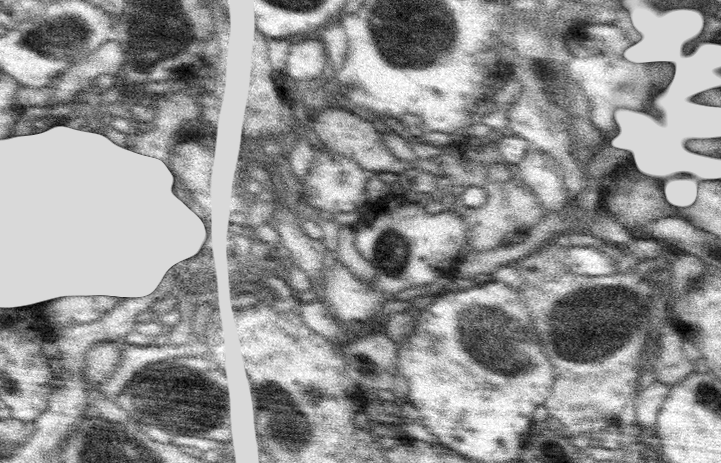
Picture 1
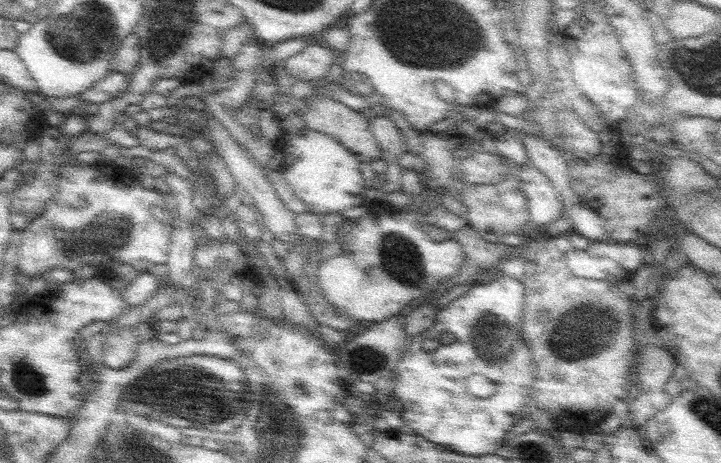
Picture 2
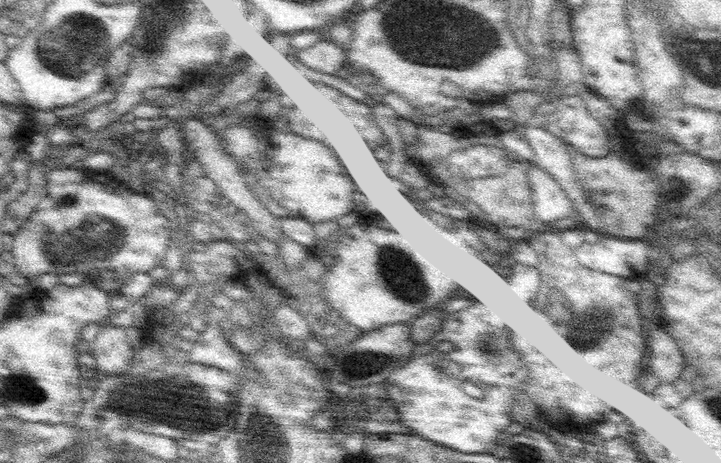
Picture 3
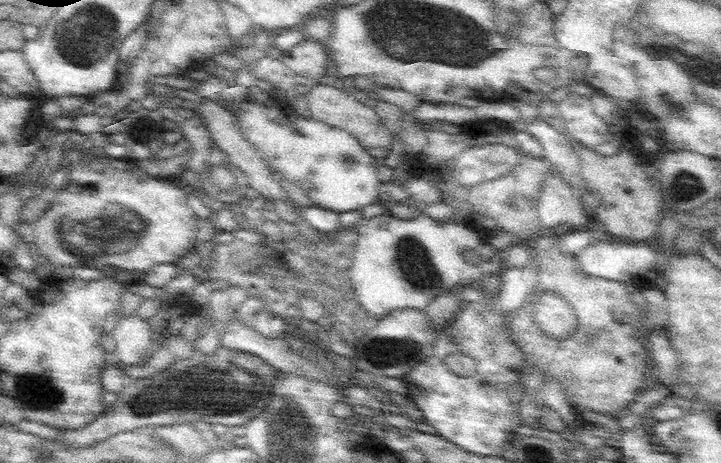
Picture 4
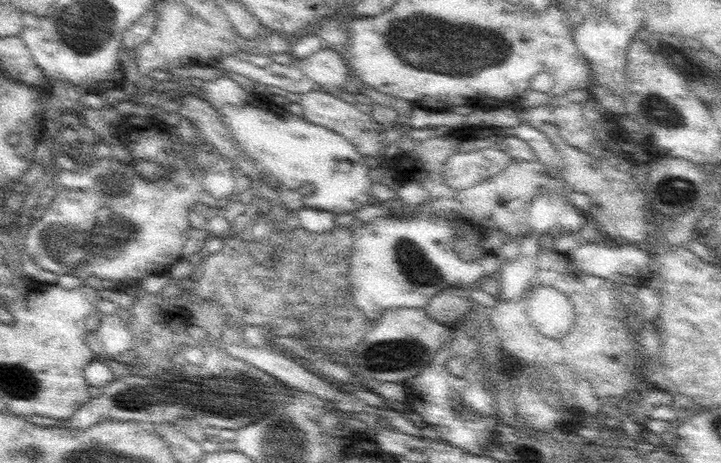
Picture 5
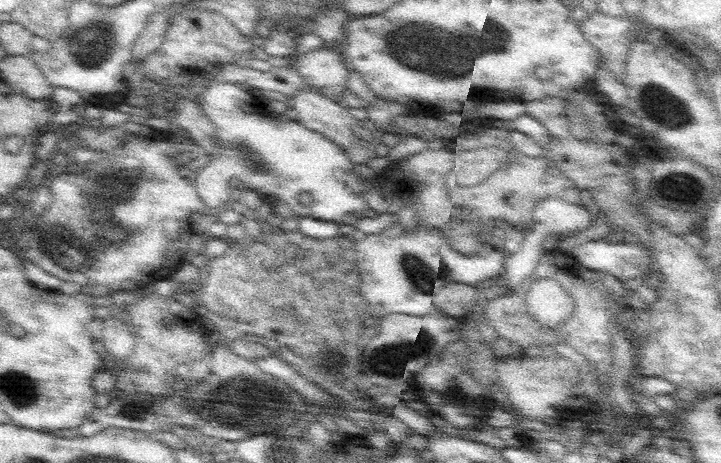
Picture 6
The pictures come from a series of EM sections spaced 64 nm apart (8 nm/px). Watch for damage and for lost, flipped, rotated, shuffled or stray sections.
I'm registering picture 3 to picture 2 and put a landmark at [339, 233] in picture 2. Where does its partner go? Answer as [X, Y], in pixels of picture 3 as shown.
[329, 241]

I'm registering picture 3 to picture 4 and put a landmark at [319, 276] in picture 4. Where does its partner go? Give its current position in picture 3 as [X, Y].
[304, 290]

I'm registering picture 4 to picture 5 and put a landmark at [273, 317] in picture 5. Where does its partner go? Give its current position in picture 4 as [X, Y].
[287, 305]

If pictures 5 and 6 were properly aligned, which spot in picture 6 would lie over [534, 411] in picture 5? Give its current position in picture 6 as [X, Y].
[532, 398]

